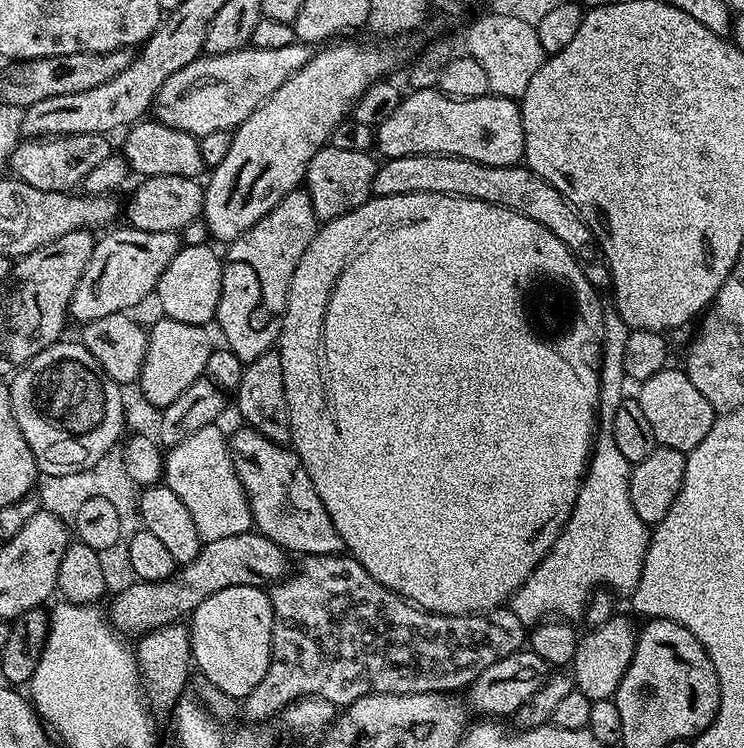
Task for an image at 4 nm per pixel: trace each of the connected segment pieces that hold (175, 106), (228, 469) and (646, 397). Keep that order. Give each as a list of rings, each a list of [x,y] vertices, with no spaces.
[[[299,42],[278,50],[249,46],[230,54],[202,54],[190,62],[190,66],[182,66],[182,70],[166,78],[162,90],[156,95],[155,119],[197,138],[215,132],[232,132],[243,120],[250,118],[250,114],[254,114],[254,110],[258,110],[258,106],[262,106],[286,78],[302,70],[313,54],[309,45]]]
[[[216,424],[203,427],[165,455],[165,485],[185,503],[201,539],[206,542],[247,532],[253,525],[248,496],[233,468],[227,433],[219,428]]]
[[[666,366],[654,378],[639,381],[638,399],[645,412],[650,427],[654,429],[654,438],[661,448],[673,448],[685,454],[692,452],[706,438],[712,423],[716,421],[717,412],[710,402],[698,394],[694,382],[690,382],[687,371],[680,372],[672,366]]]

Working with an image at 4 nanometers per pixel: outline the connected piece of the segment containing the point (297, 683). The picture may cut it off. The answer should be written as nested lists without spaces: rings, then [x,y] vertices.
[[[333,554],[331,556],[306,556],[299,561],[300,569],[296,573],[285,575],[284,579],[271,585],[272,597],[272,657],[270,666],[266,670],[266,678],[254,686],[248,696],[243,697],[244,716],[248,722],[266,722],[271,716],[279,717],[284,709],[296,700],[304,697],[326,699],[335,706],[353,704],[358,698],[370,694],[422,694],[423,692],[438,692],[452,694],[455,688],[467,689],[494,662],[506,658],[510,654],[521,651],[526,644],[526,625],[514,614],[511,607],[501,606],[493,608],[490,612],[477,612],[470,616],[443,616],[437,612],[426,612],[416,607],[411,600],[405,600],[396,592],[382,586],[373,576],[365,570],[358,561],[347,554]]]

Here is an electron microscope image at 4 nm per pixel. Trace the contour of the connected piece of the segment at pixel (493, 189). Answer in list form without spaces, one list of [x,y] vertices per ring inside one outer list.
[[[414,154],[406,158],[385,159],[376,169],[373,196],[397,196],[398,194],[446,194],[465,196],[491,204],[501,204],[503,208],[513,208],[526,218],[534,218],[550,234],[566,242],[568,249],[580,261],[586,278],[597,290],[607,289],[612,283],[612,273],[601,253],[600,244],[590,226],[580,217],[572,203],[561,192],[554,190],[550,182],[538,178],[526,166],[486,166],[482,162],[467,160],[461,156],[431,156]]]

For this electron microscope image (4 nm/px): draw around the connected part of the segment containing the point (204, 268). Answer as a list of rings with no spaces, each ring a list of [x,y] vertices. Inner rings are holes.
[[[211,243],[202,246],[181,246],[178,254],[166,266],[162,278],[156,283],[154,300],[160,303],[165,317],[187,324],[208,326],[216,319],[218,302],[222,298],[222,270],[224,262],[221,253],[212,249]]]

